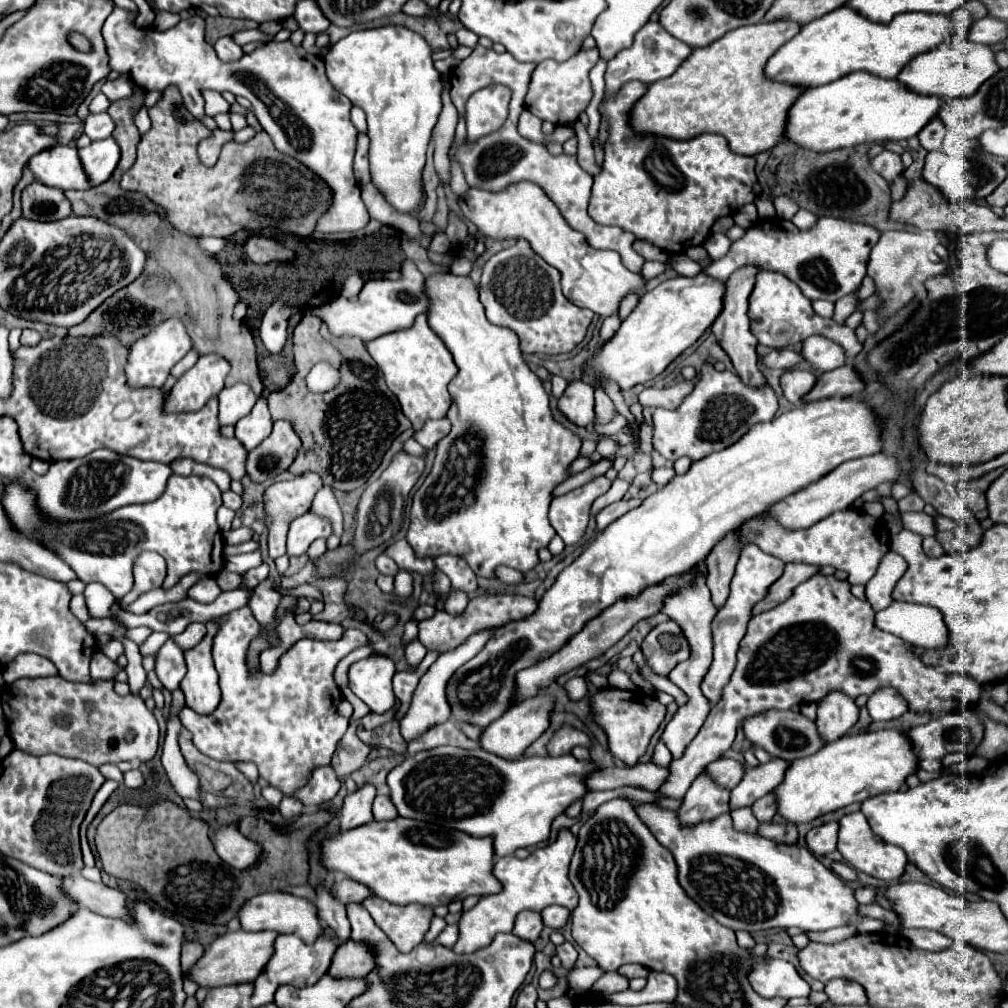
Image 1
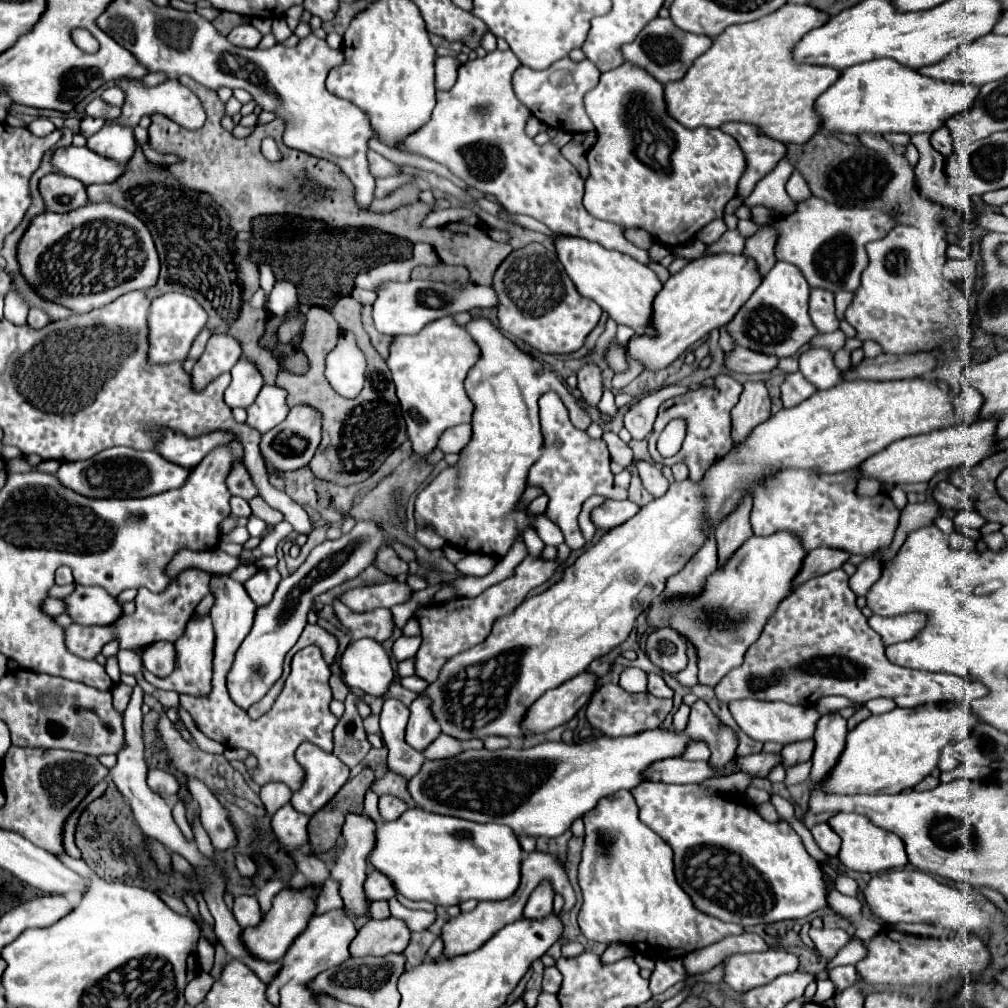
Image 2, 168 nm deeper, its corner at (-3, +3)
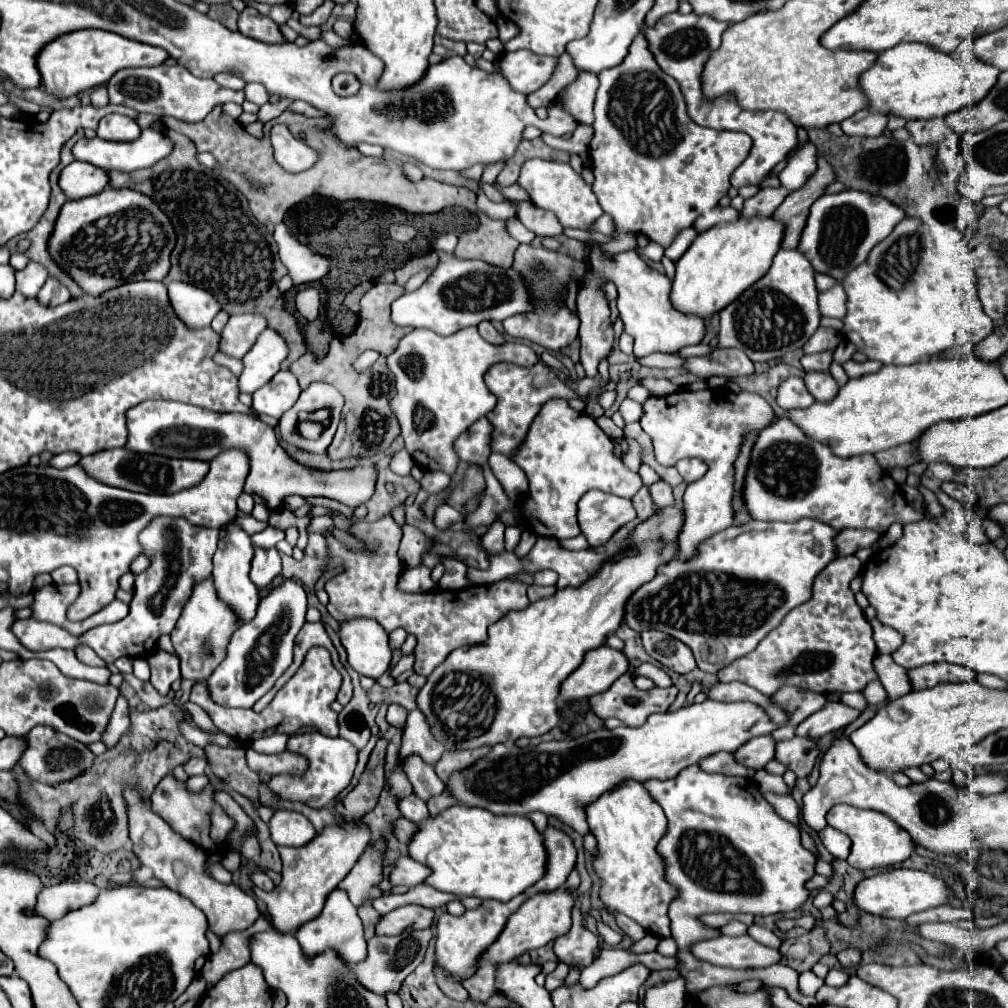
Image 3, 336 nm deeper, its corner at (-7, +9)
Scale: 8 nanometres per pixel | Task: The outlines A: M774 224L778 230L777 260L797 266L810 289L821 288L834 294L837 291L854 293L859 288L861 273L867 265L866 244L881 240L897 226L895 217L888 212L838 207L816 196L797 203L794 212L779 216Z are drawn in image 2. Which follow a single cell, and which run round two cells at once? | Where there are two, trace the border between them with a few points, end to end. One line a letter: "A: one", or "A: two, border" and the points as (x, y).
A: one

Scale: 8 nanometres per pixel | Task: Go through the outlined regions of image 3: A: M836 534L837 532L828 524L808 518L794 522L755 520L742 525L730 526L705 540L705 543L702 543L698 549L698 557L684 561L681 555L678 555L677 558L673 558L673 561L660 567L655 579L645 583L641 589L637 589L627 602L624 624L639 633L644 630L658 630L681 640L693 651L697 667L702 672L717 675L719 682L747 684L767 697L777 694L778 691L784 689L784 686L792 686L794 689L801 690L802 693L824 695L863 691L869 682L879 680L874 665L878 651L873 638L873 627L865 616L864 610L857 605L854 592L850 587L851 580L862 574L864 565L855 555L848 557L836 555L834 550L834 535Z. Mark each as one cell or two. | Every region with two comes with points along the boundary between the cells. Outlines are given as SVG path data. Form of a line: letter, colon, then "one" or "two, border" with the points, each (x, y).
A: two, border (837, 556), (815, 576), (811, 593), (805, 601), (793, 607), (751, 651), (715, 674)

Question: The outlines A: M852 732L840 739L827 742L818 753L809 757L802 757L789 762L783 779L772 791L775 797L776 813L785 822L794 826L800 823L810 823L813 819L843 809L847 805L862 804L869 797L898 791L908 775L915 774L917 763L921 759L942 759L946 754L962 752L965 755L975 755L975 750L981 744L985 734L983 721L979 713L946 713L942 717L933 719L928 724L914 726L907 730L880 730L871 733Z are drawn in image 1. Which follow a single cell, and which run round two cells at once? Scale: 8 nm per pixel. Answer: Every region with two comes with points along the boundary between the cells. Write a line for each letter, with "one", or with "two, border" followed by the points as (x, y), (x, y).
A: two, border (905, 730), (904, 733), (911, 751), (918, 760)

